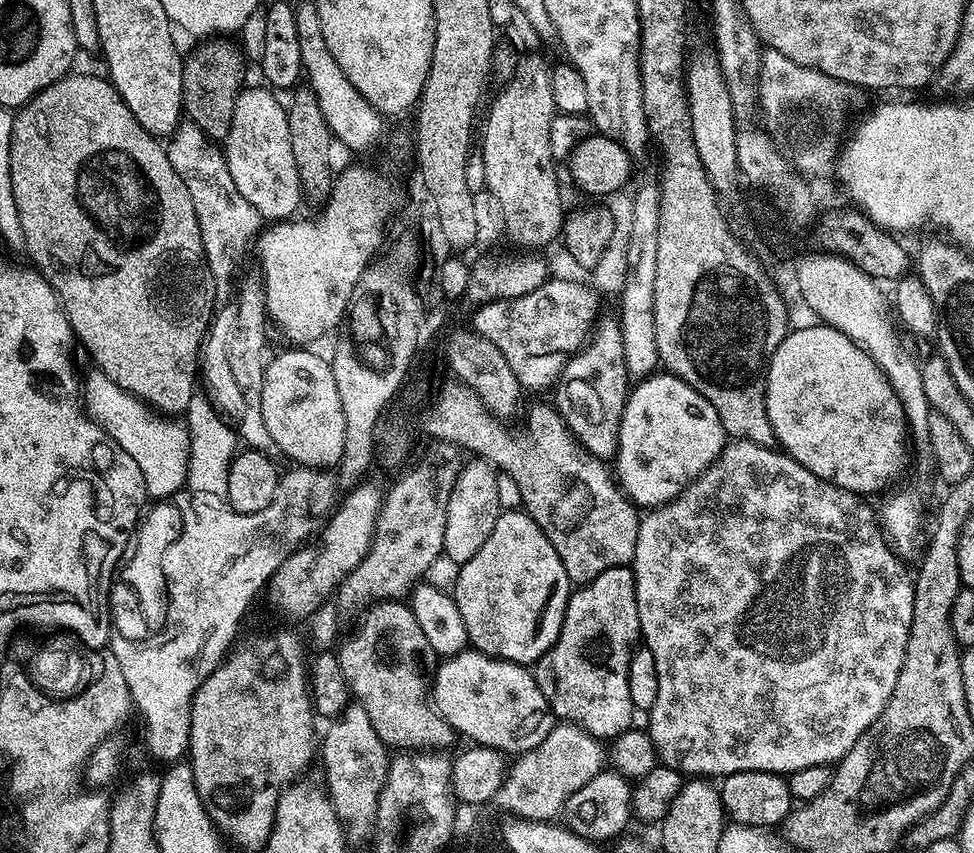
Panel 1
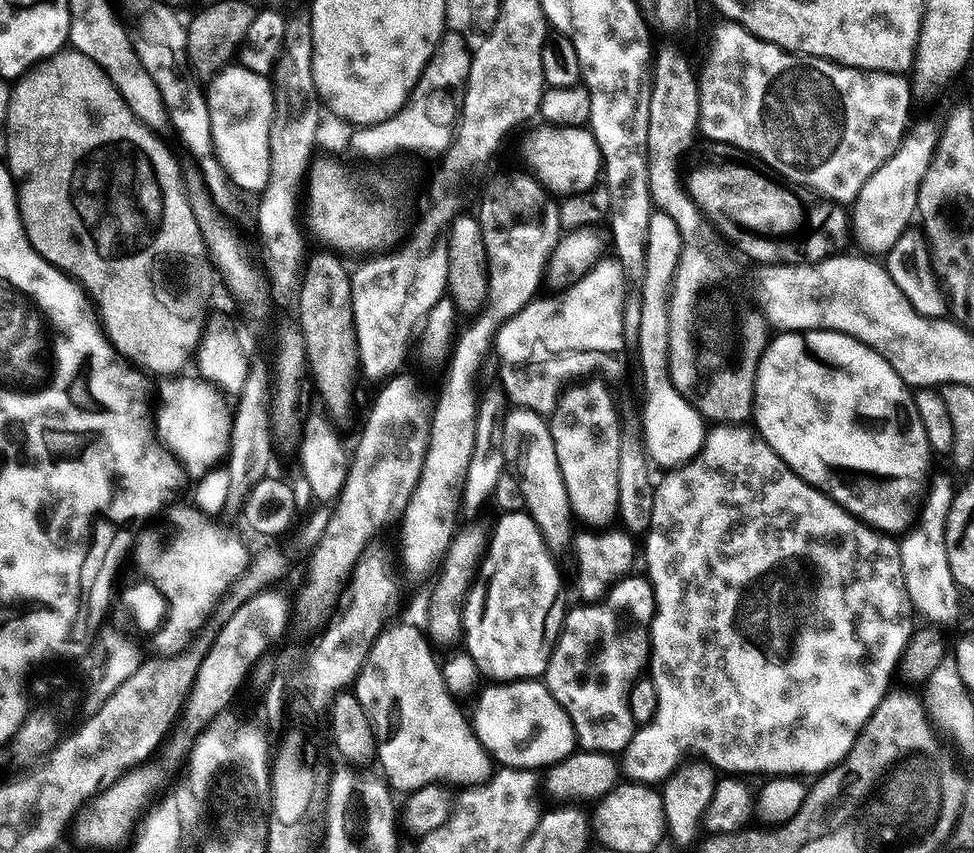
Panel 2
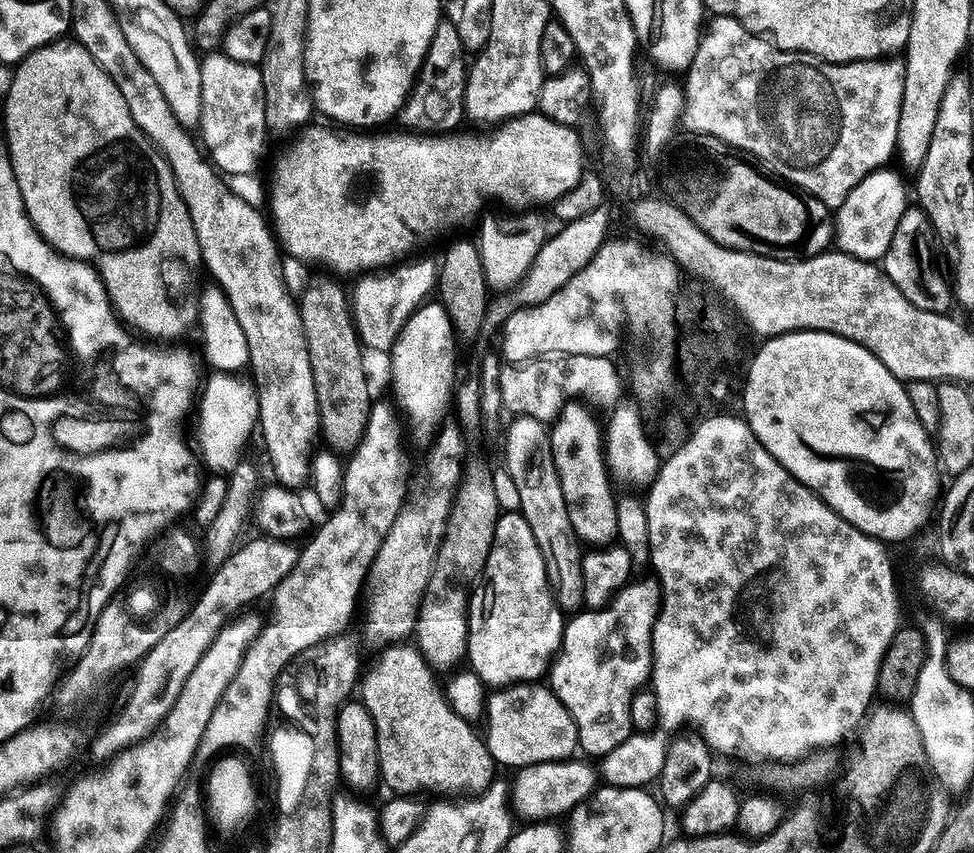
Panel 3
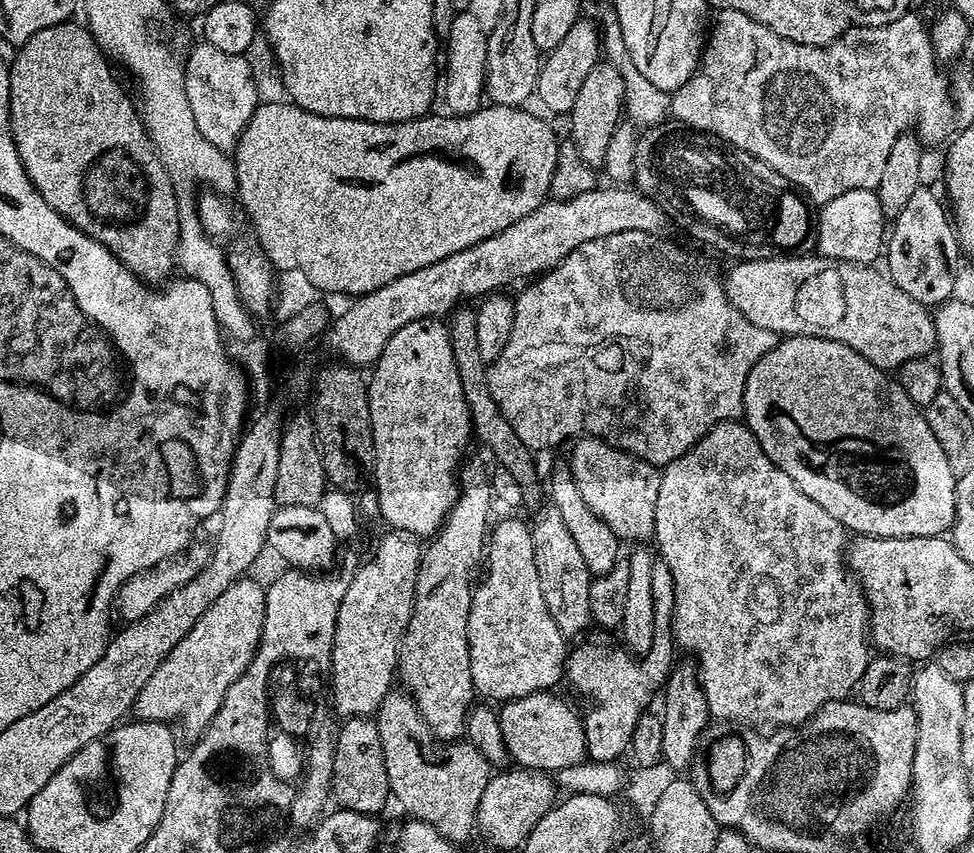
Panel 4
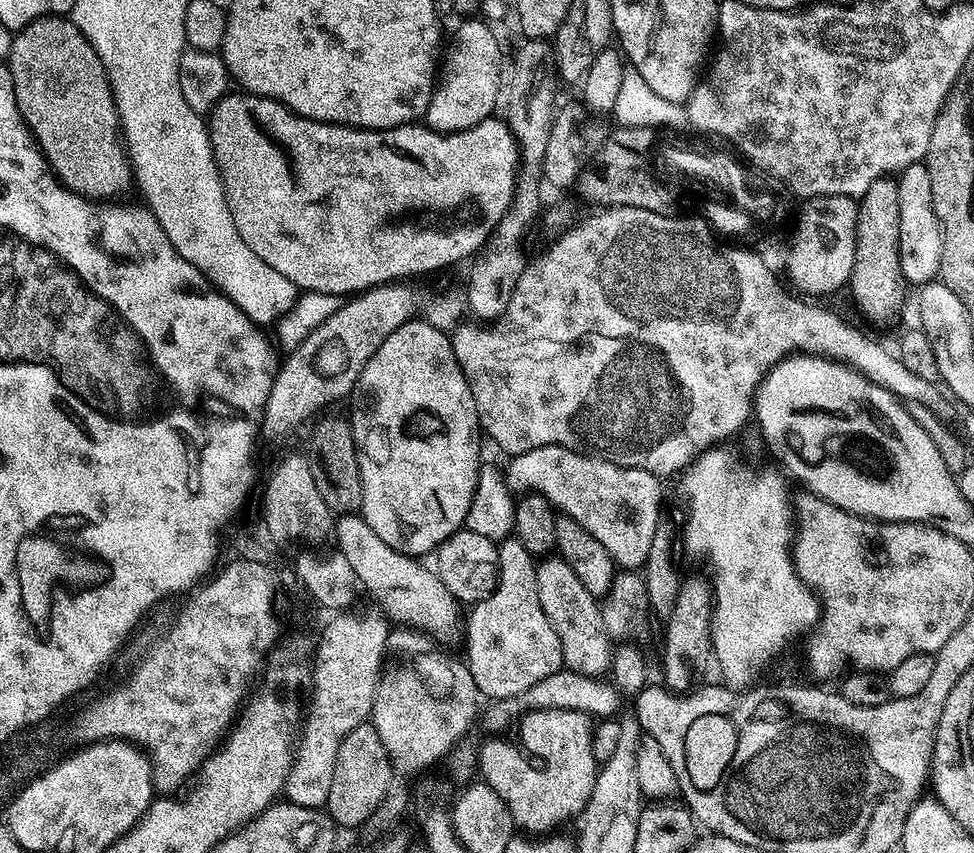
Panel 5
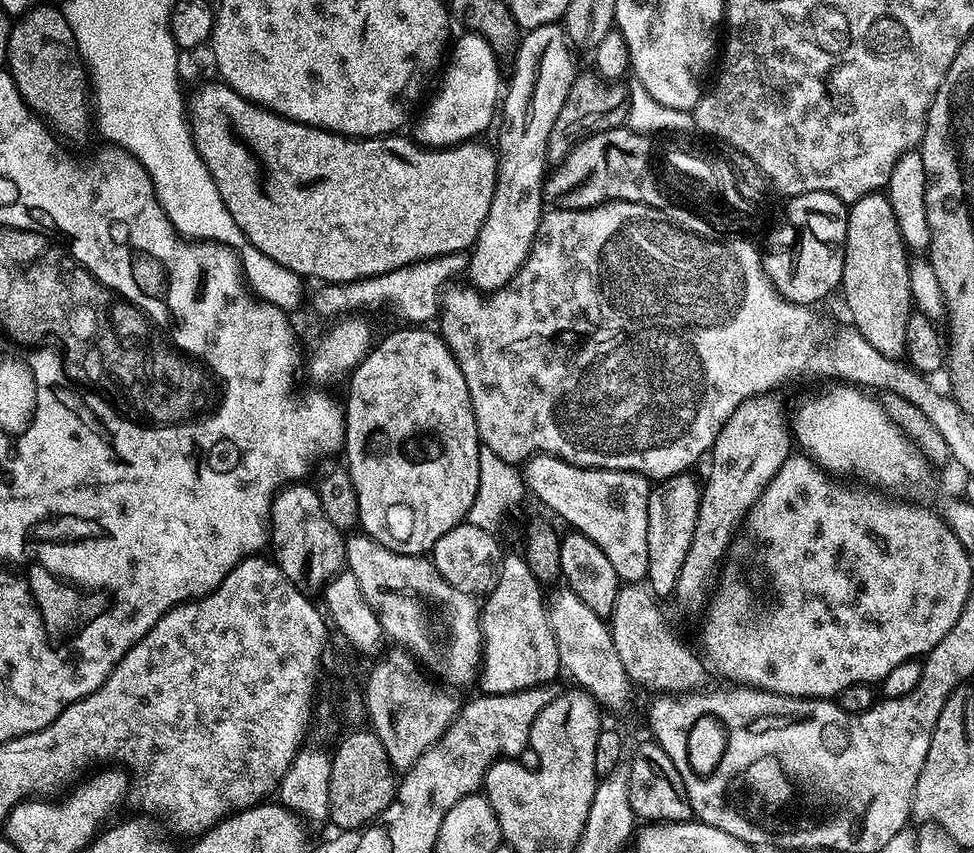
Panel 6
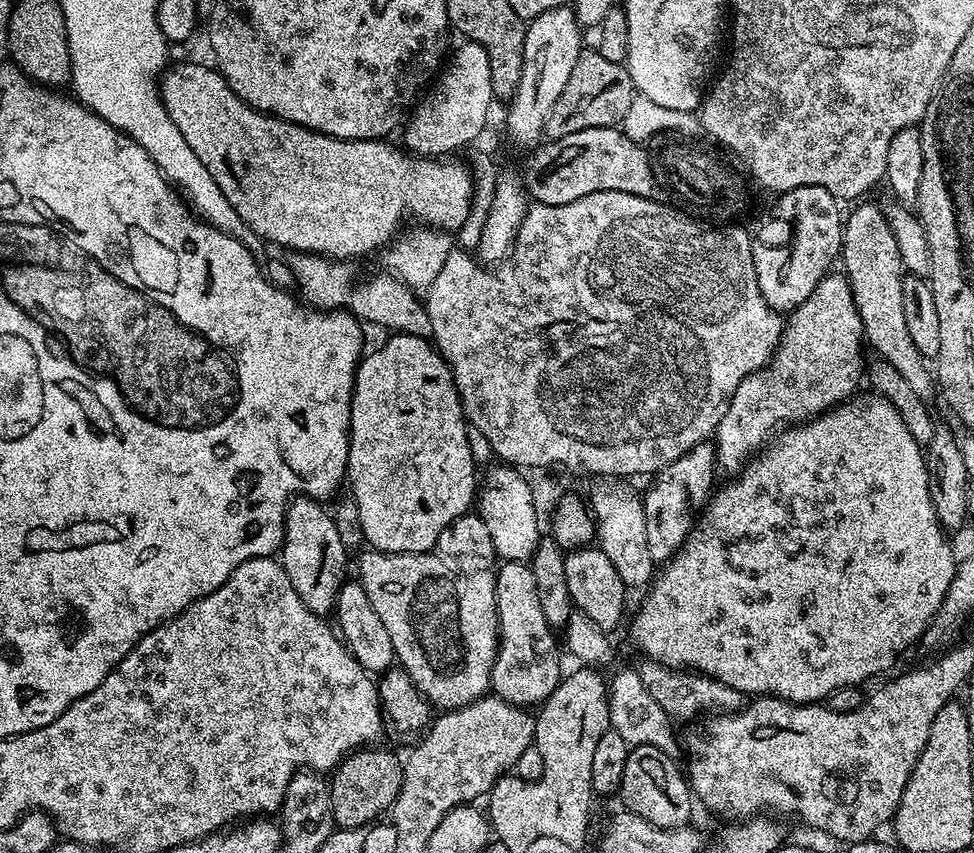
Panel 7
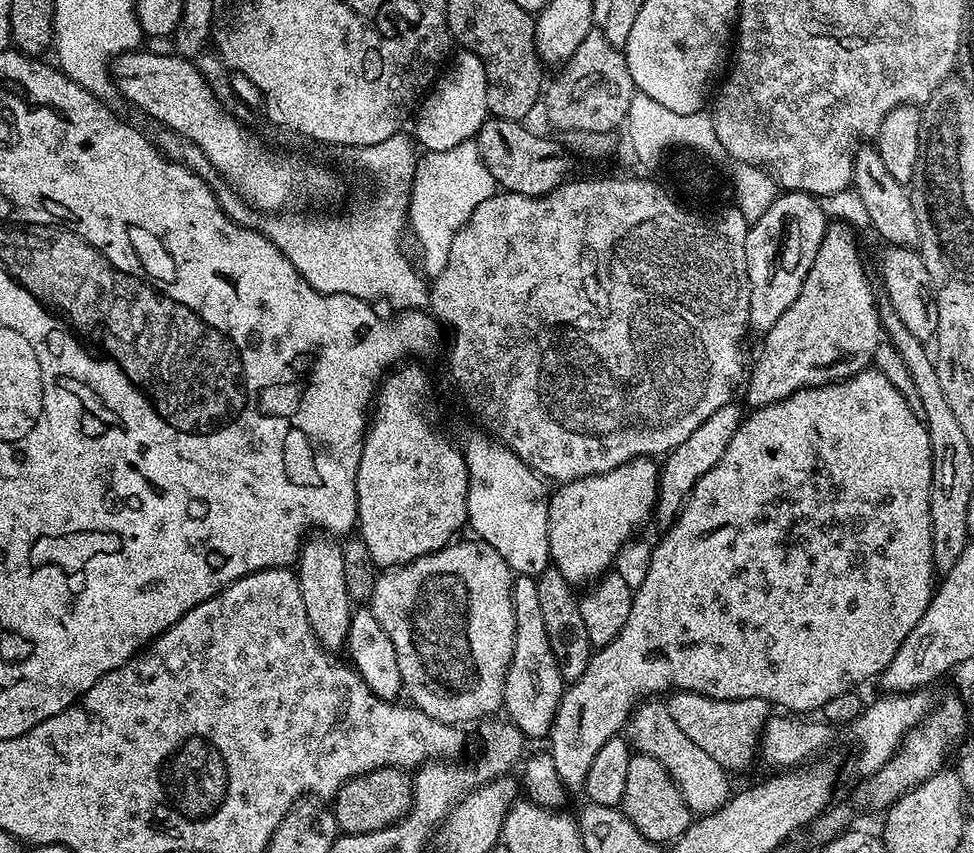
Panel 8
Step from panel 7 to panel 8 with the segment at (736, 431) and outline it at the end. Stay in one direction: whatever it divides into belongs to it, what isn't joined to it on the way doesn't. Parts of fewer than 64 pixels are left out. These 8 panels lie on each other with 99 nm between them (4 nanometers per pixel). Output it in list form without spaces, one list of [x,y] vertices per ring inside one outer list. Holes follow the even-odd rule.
[[[829,223],[798,298],[763,337],[760,357],[752,373],[751,368],[747,373],[748,400],[753,409],[765,408],[804,388],[848,380],[869,367],[881,351],[881,309],[876,308],[876,296],[855,235],[846,223]]]

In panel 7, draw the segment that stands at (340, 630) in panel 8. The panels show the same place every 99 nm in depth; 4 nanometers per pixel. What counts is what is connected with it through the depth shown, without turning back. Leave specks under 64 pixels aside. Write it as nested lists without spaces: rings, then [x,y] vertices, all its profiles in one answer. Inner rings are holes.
[[[296,498],[289,503],[284,514],[284,542],[278,553],[294,590],[306,602],[306,606],[316,616],[327,617],[335,609],[336,595],[346,583],[344,567],[348,564],[350,553],[338,538],[336,524],[329,509],[323,503],[311,498]]]

